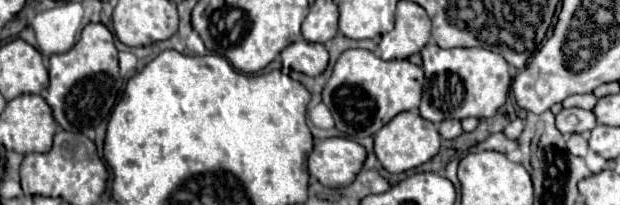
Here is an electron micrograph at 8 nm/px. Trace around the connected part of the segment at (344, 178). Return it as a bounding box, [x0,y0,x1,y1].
[308,138,366,188]

